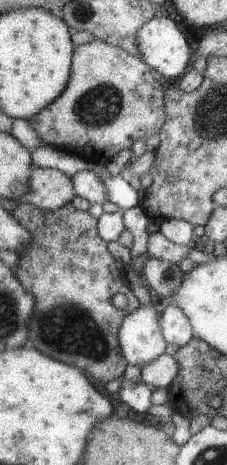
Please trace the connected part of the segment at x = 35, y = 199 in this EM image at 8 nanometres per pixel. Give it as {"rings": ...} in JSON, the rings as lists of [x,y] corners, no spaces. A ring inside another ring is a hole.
{"rings":[[[35,166],[29,187],[21,201],[44,210],[55,211],[76,196],[72,176],[55,168]]]}

